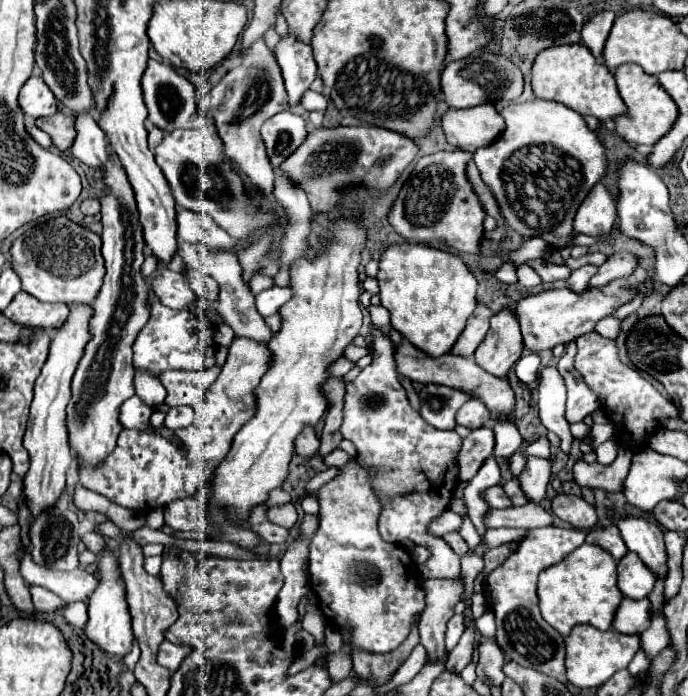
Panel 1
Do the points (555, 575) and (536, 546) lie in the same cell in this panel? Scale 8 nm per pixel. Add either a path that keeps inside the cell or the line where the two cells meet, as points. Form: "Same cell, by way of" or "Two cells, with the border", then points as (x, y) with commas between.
Two cells, with the border (564, 637), (548, 622), (545, 622), (541, 614), (537, 594), (538, 577), (545, 568), (562, 562), (573, 550), (586, 543)

